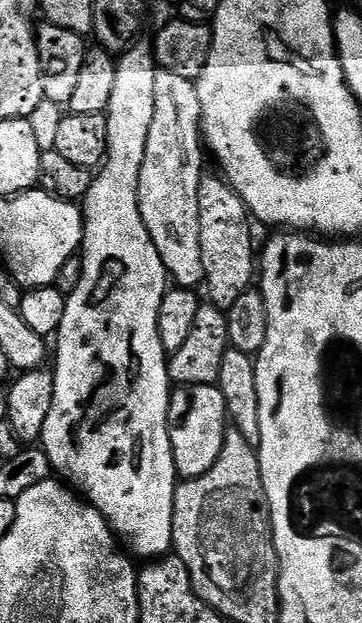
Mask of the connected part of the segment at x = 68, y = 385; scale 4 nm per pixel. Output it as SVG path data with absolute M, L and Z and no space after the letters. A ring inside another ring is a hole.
M139 42L127 52L121 53L116 60L115 81L111 94L110 104L107 106L106 121L108 122L108 146L106 147L106 159L97 169L96 175L91 179L88 194L81 201L82 209L82 273L76 290L72 290L65 297L66 309L63 320L59 324L56 333L58 339L58 357L52 360L52 371L54 374L54 393L52 394L52 410L48 410L48 420L44 422L40 447L45 452L51 469L59 477L65 478L79 493L84 494L85 499L93 508L101 512L102 517L110 523L115 537L126 539L125 547L135 557L150 556L146 558L162 558L171 551L174 543L172 534L172 518L174 517L174 489L179 479L178 471L174 469L172 458L172 442L168 430L168 410L170 409L170 394L172 385L170 375L166 369L168 353L162 348L158 334L158 311L160 302L168 290L168 277L166 267L160 262L160 256L156 254L156 248L152 246L152 240L148 234L148 228L144 226L144 218L140 218L140 206L138 205L138 183L140 182L140 166L144 166L144 146L148 146L148 129L152 127L152 114L156 110L156 74L158 68L154 58L153 47L149 43Z

